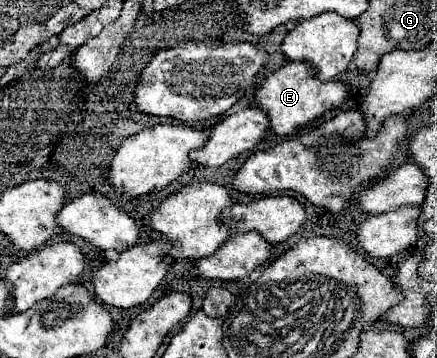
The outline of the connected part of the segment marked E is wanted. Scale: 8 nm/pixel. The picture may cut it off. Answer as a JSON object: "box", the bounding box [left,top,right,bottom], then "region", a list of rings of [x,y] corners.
{"box":[254,61,348,137],"region":[[[286,61],[280,69],[268,73],[262,83],[254,91],[256,105],[268,115],[270,121],[270,131],[278,137],[294,133],[302,123],[308,123],[322,113],[330,111],[332,107],[338,107],[348,95],[348,87],[340,81],[320,81],[312,67],[306,63],[296,63],[296,61]]]}

